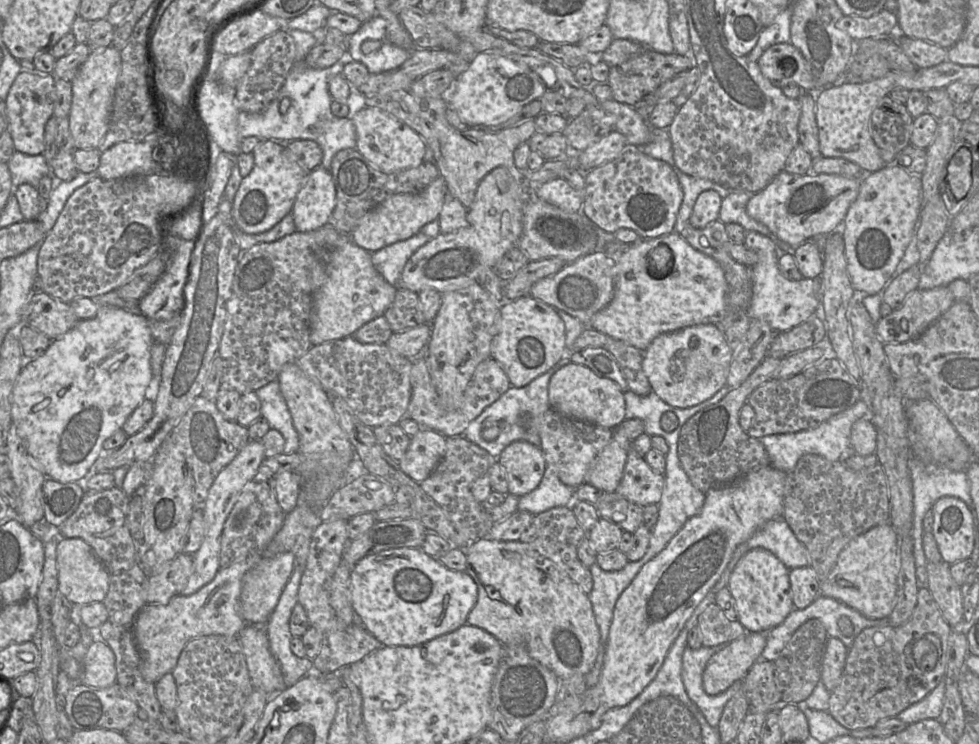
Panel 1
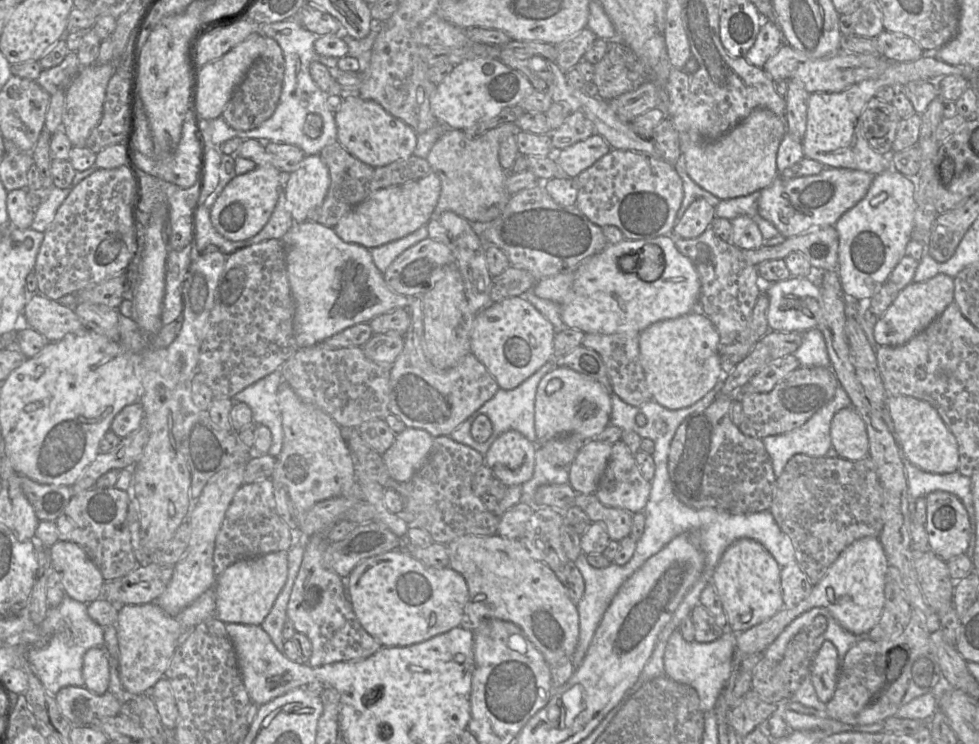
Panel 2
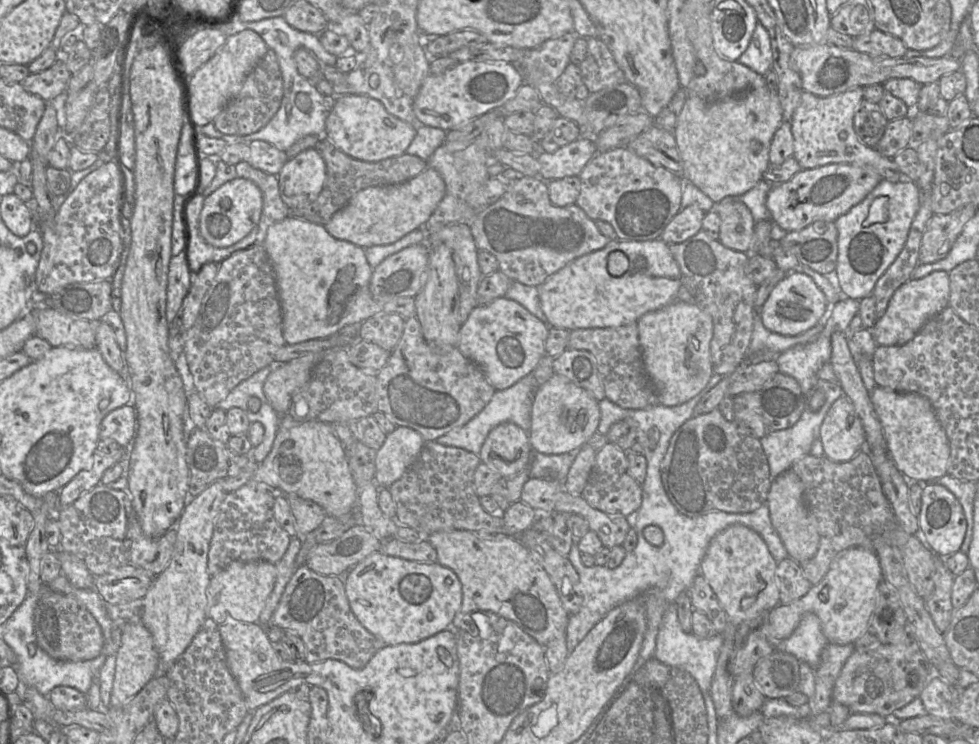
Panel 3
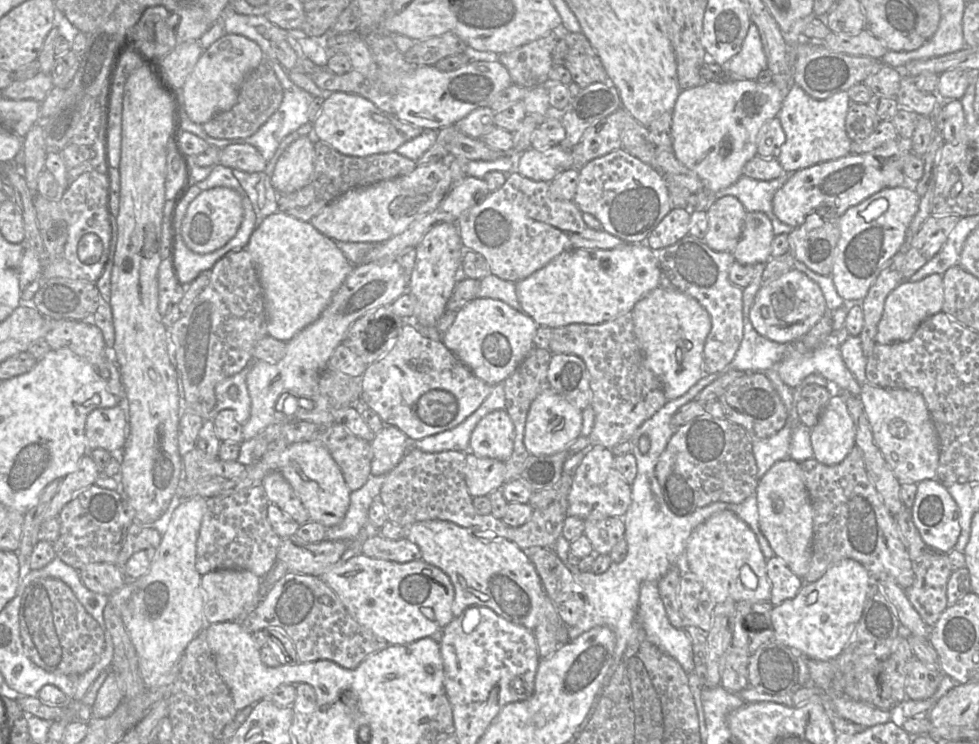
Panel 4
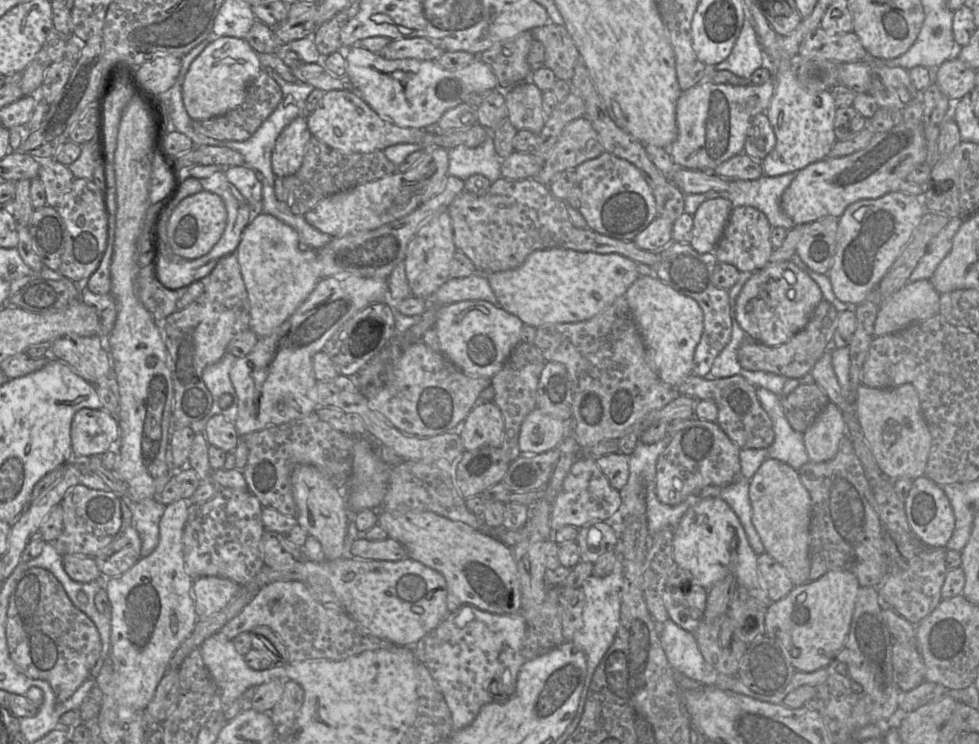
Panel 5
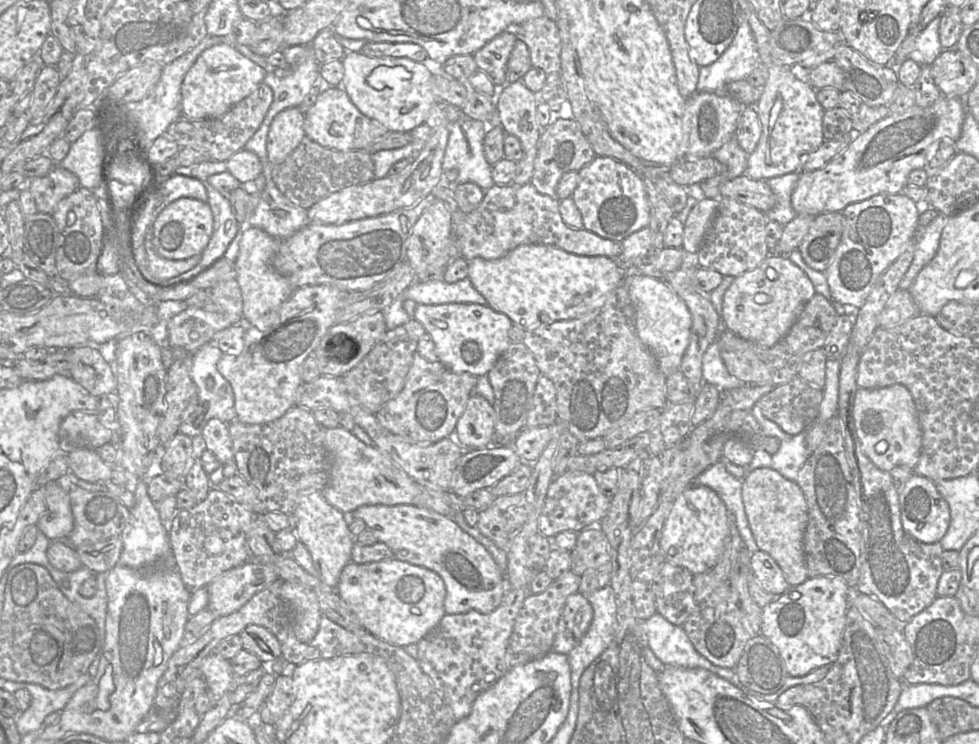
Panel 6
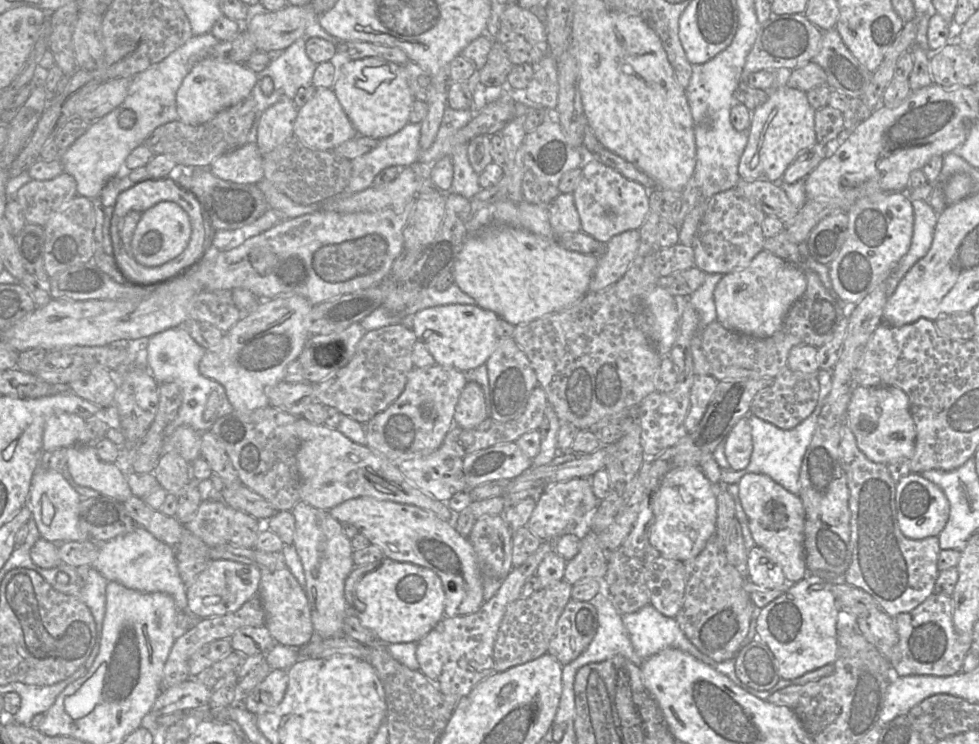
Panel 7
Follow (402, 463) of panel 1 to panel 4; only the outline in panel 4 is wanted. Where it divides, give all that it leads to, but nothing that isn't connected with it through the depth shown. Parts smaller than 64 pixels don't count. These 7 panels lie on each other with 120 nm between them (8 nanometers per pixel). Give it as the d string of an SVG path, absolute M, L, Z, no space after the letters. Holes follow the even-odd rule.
M384 424L370 442L372 449L371 474L389 473L412 448L407 435L393 425Z

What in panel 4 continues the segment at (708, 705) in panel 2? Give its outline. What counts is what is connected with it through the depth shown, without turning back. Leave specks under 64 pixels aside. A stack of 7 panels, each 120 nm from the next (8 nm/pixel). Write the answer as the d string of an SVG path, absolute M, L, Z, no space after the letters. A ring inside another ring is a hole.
M657 582L641 584L637 622L647 639L674 658L687 673L694 672L692 643L684 629L673 627L658 592Z

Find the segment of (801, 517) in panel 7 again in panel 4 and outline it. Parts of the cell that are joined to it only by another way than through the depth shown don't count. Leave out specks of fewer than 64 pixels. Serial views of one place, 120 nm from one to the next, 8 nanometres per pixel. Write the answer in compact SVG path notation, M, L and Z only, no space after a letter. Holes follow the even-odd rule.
M790 458L776 462L756 488L759 526L775 556L782 558L790 570L803 578L812 560L813 508L800 463Z

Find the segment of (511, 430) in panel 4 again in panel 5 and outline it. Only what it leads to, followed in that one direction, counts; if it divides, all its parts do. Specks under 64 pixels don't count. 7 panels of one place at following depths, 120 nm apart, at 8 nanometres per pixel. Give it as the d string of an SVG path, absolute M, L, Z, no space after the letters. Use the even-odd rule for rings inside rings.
M493 401L475 405L454 433L460 436L465 450L501 447L504 433L501 410Z

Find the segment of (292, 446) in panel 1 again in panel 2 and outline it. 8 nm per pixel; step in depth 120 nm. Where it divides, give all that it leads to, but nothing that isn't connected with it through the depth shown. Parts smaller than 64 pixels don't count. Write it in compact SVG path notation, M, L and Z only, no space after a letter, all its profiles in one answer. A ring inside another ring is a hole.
M275 370L231 398L234 403L243 402L248 405L254 423L270 430L272 444L268 455L273 457L280 454L283 444L282 416L278 404L278 387L282 381L281 371Z

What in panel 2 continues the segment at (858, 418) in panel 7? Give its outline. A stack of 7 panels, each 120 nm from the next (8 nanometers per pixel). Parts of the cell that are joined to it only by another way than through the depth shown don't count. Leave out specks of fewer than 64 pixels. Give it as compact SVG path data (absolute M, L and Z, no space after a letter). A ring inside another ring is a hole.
M889 395L887 408L891 430L904 458L928 473L947 474L958 470L959 450L956 438L934 407L911 396Z

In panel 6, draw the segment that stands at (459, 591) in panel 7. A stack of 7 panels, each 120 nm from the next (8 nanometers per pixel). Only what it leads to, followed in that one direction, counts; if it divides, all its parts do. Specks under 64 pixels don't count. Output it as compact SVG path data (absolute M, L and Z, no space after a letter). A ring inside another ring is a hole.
M412 504L364 505L348 514L348 517L362 519L378 542L391 549L394 558L436 572L446 587L446 614L472 610L488 614L501 604L507 591L507 578L485 547L451 518Z

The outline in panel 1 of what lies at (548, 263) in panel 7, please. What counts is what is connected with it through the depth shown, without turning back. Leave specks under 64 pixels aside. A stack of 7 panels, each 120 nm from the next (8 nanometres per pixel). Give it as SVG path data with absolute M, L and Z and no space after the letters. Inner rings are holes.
M672 231L669 234L662 235L656 238L643 238L643 239L633 242L633 245L629 245L629 247L625 249L624 251L622 251L621 254L608 254L608 255L618 255L618 259L616 260L615 265L612 267L614 294L609 304L593 315L590 321L590 325L587 327L593 328L615 339L626 342L629 345L632 345L644 352L646 348L650 345L650 343L658 335L662 333L672 332L672 331L676 331L687 326L698 325L698 324L708 324L708 323L717 324L718 321L721 320L721 318L726 312L727 294L728 294L729 286L726 281L725 274L724 274L722 267L712 257L692 247L679 233ZM660 244L667 245L670 248L672 255L673 255L673 265L667 275L655 277L651 275L647 269L647 257L648 257L649 252Z

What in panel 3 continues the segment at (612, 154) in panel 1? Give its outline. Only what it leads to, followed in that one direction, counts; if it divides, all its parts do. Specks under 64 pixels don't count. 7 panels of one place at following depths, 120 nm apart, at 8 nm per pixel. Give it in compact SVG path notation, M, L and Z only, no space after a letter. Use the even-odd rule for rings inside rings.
M578 138L552 153L538 154L539 177L551 181L566 176L579 176L585 165L598 153L593 139Z

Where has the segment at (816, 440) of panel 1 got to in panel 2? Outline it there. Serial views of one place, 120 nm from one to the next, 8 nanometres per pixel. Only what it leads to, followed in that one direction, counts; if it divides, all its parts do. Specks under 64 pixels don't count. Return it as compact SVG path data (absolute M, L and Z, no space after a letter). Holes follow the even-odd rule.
M839 384L834 397L817 410L803 425L789 432L761 439L771 457L775 477L778 478L782 474L787 462L796 454L805 454L812 457L826 456L828 451L833 448L830 437L832 419L839 410L849 406L852 406L852 402L846 391Z

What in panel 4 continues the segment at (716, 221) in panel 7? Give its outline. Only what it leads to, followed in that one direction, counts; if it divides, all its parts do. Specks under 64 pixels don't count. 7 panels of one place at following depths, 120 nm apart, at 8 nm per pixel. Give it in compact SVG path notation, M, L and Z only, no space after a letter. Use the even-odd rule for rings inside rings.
M748 212L740 240L732 254L744 265L766 264L775 238L771 220L763 212Z

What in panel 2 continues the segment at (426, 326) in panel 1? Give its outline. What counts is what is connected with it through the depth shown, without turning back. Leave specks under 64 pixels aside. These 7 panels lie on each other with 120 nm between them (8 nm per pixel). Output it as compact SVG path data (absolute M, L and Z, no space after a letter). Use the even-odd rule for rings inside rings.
M373 334L361 348L364 355L378 364L393 364L404 346L404 335Z

